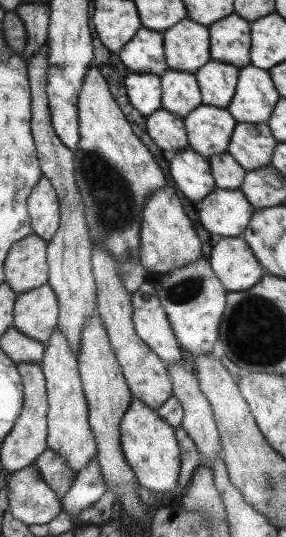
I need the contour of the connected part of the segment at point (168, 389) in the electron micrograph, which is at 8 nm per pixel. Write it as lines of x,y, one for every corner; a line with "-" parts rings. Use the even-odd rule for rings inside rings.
102,247
94,248
91,262
94,265
95,285
98,286
98,314
110,337
111,347
123,369
134,398
142,400
152,409
162,407
173,396
174,388
171,383
167,365
148,346
135,331
134,308
132,308
132,294
124,289
124,281
118,273
118,261
104,251

